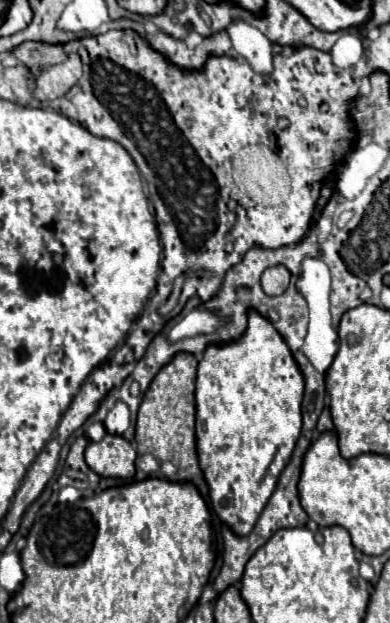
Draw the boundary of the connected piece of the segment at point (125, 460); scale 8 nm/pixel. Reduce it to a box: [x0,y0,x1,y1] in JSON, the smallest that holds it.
[85,434,135,478]

